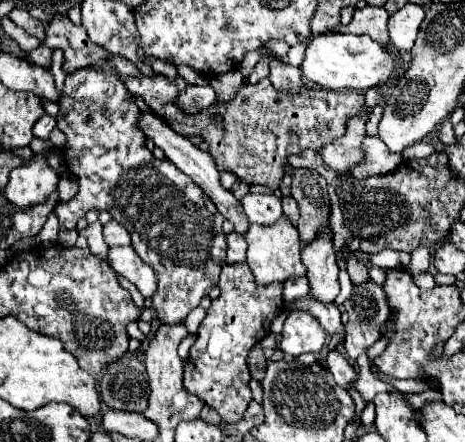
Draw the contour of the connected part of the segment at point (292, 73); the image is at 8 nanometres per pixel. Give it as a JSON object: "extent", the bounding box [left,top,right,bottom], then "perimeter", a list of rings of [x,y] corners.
{"extent":[260,49,302,93],"perimeter":[[[260,49],[260,55],[270,59],[270,81],[274,83],[276,89],[282,89],[286,93],[298,93],[298,89],[302,87],[302,79],[300,79],[300,69],[292,67],[288,63],[282,63],[274,51],[270,49]]]}

